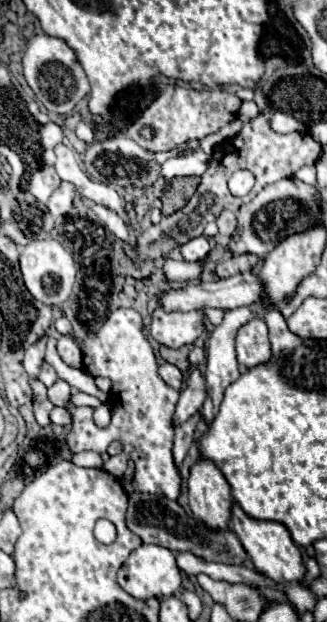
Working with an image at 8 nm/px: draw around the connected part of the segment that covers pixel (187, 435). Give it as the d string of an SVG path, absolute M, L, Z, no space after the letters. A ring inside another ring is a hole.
M196 412L190 420L186 420L184 424L180 424L178 428L176 428L176 440L174 440L174 462L176 462L176 466L182 466L182 460L184 460L184 456L186 456L186 452L188 452L188 448L190 448L190 444L192 444L192 440L194 440L194 428L196 428L196 422L202 418L202 414L200 412Z

